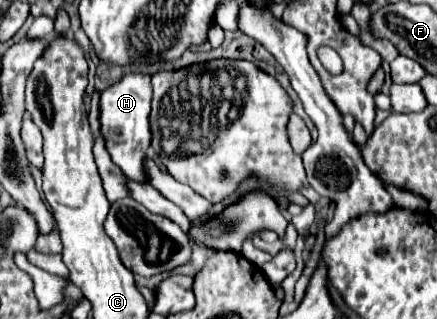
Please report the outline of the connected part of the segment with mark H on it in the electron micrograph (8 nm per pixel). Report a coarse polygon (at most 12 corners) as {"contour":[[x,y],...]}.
{"contour":[[125,73],[101,93],[113,163],[147,183],[151,75]]}

